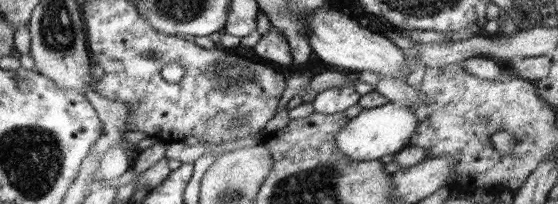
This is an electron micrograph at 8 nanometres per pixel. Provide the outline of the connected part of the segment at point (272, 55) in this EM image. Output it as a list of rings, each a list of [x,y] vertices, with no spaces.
[[[270,26],[268,33],[254,47],[254,54],[266,64],[274,66],[277,70],[289,72],[293,64],[292,50],[288,46],[288,40],[284,38],[284,32],[278,32],[276,26]]]

